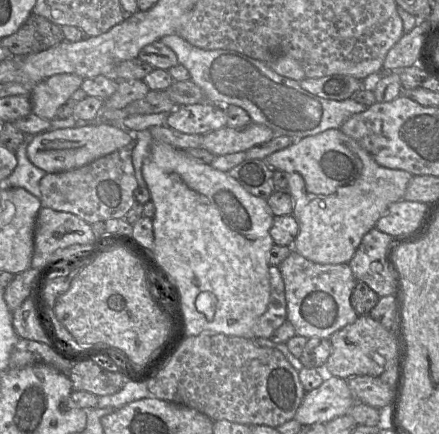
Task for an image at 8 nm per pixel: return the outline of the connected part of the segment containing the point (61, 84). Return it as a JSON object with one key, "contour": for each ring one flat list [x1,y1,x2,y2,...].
{"contour":[[62,73,52,75,37,82,30,92,32,113,44,119,53,120,56,117,58,108,63,105,77,89,81,88,83,80,82,77,76,74]]}

